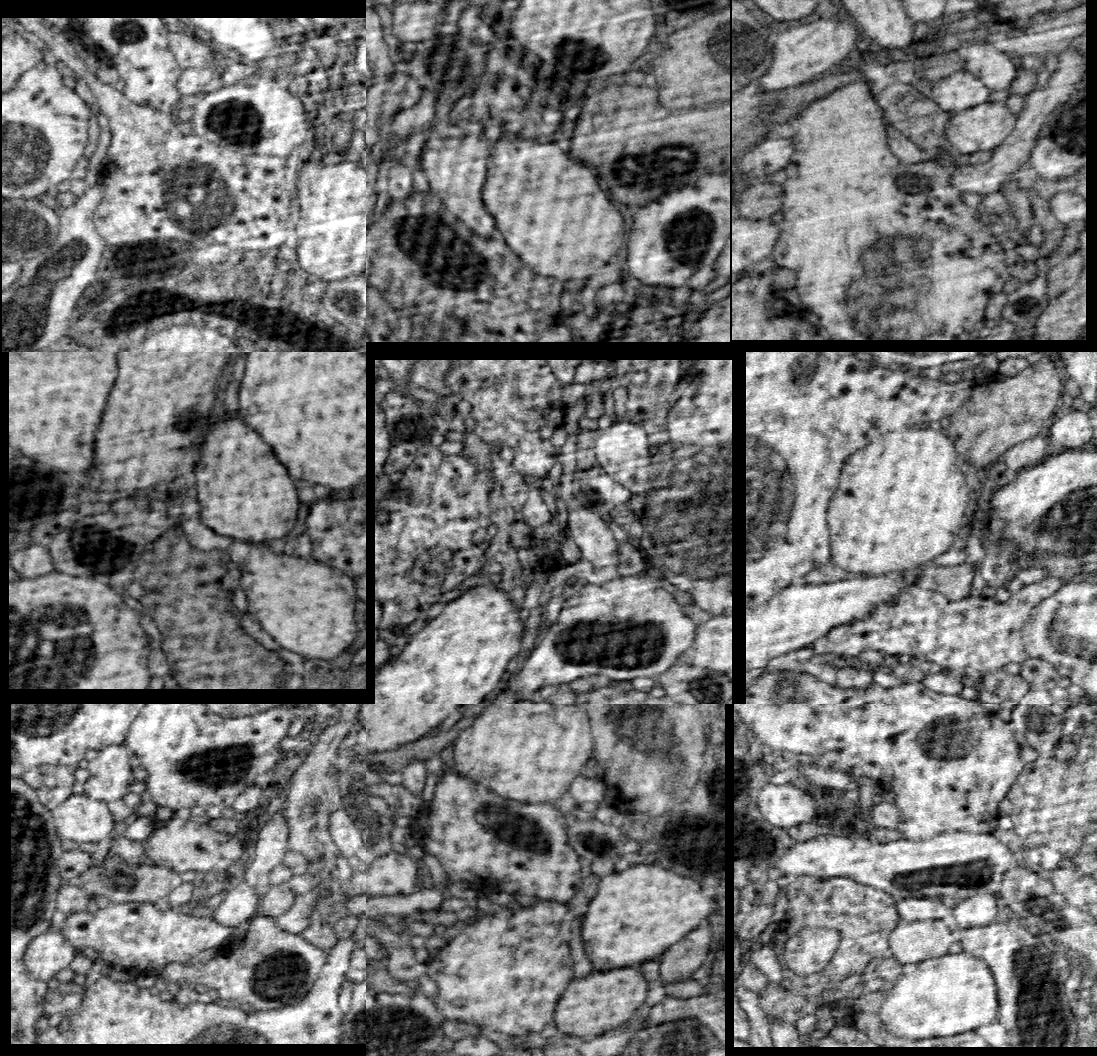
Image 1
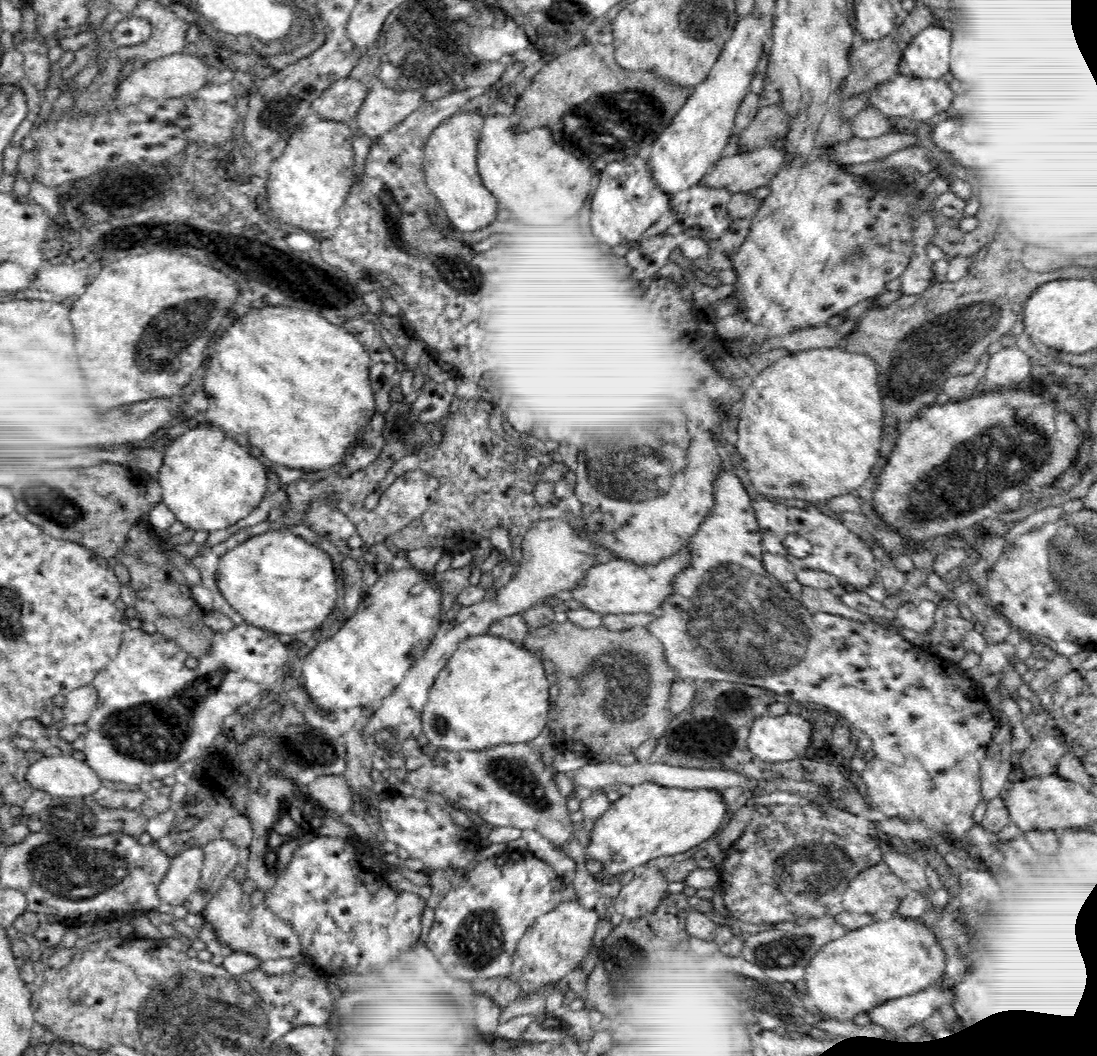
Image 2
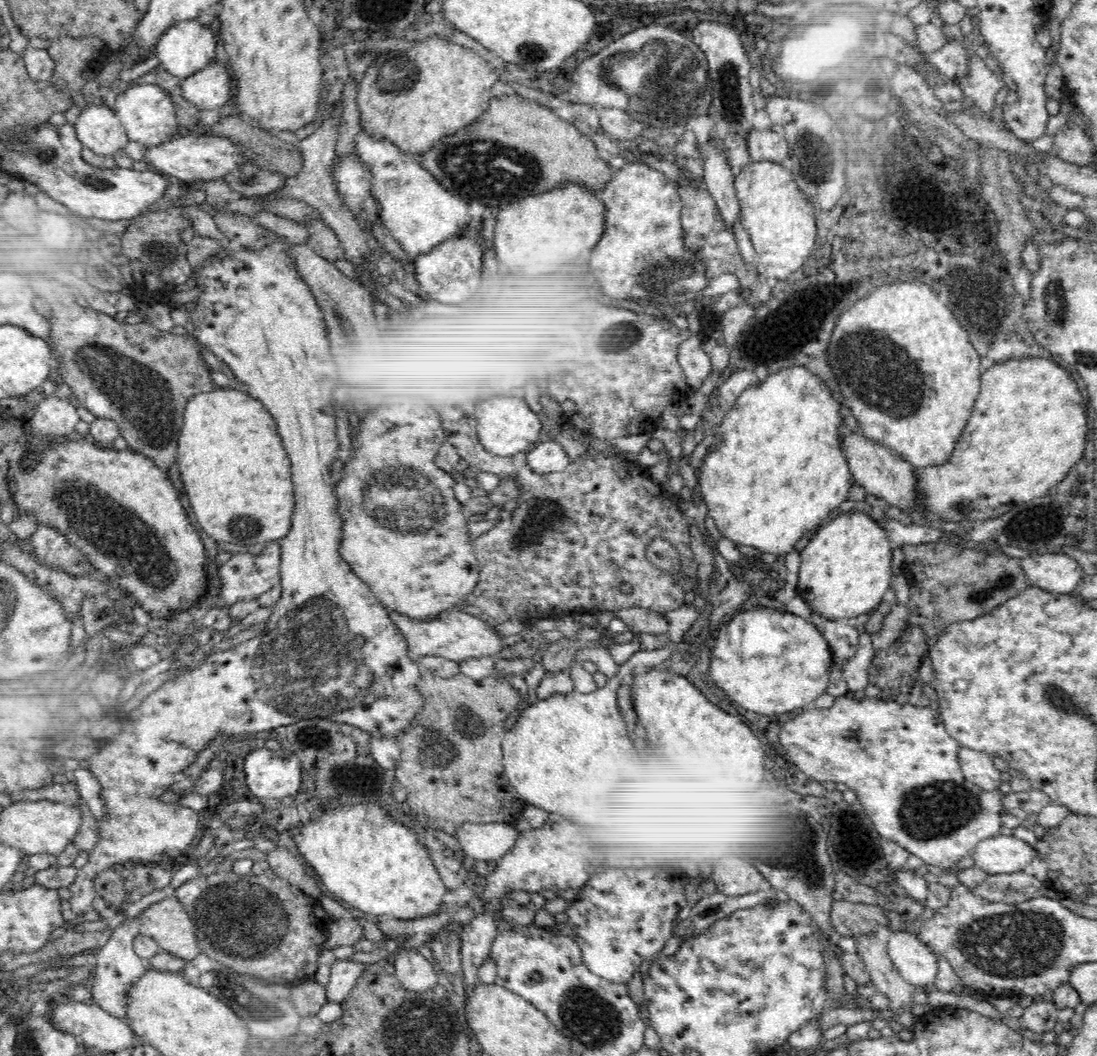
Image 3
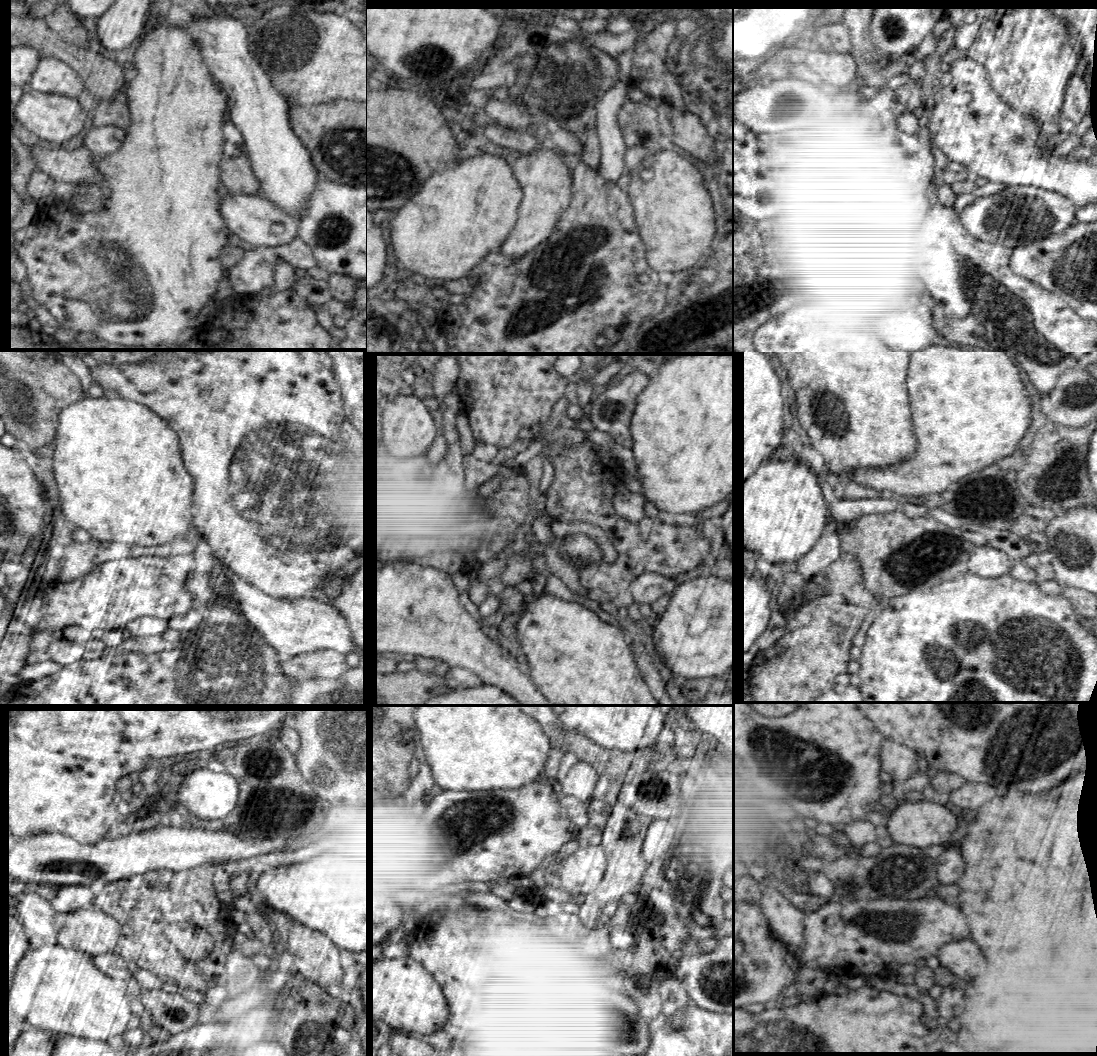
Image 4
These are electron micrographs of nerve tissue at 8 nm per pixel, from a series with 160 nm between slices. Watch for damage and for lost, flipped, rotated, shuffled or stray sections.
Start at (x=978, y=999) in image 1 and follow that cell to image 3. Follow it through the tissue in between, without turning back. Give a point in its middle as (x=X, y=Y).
(x=209, y=1041)

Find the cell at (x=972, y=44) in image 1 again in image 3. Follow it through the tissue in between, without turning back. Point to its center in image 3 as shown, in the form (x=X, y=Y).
(x=99, y=129)

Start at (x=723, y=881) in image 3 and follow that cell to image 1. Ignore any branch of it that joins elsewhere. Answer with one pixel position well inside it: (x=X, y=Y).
(x=347, y=840)

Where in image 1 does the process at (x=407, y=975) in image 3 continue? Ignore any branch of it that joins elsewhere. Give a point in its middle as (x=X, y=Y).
(x=679, y=961)

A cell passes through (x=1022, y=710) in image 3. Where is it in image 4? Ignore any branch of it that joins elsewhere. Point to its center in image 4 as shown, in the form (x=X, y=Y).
(x=997, y=680)

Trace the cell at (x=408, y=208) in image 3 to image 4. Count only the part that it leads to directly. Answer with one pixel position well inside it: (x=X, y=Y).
(x=284, y=166)

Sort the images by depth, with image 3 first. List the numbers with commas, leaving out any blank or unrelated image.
3, 2, 4, 1

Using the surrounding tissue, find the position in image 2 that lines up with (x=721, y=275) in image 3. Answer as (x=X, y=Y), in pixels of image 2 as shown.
(x=378, y=230)

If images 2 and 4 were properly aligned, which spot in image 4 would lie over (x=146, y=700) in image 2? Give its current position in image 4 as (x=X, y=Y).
(x=828, y=746)

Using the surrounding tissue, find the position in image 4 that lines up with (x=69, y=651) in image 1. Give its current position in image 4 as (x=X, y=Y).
(x=951, y=661)

